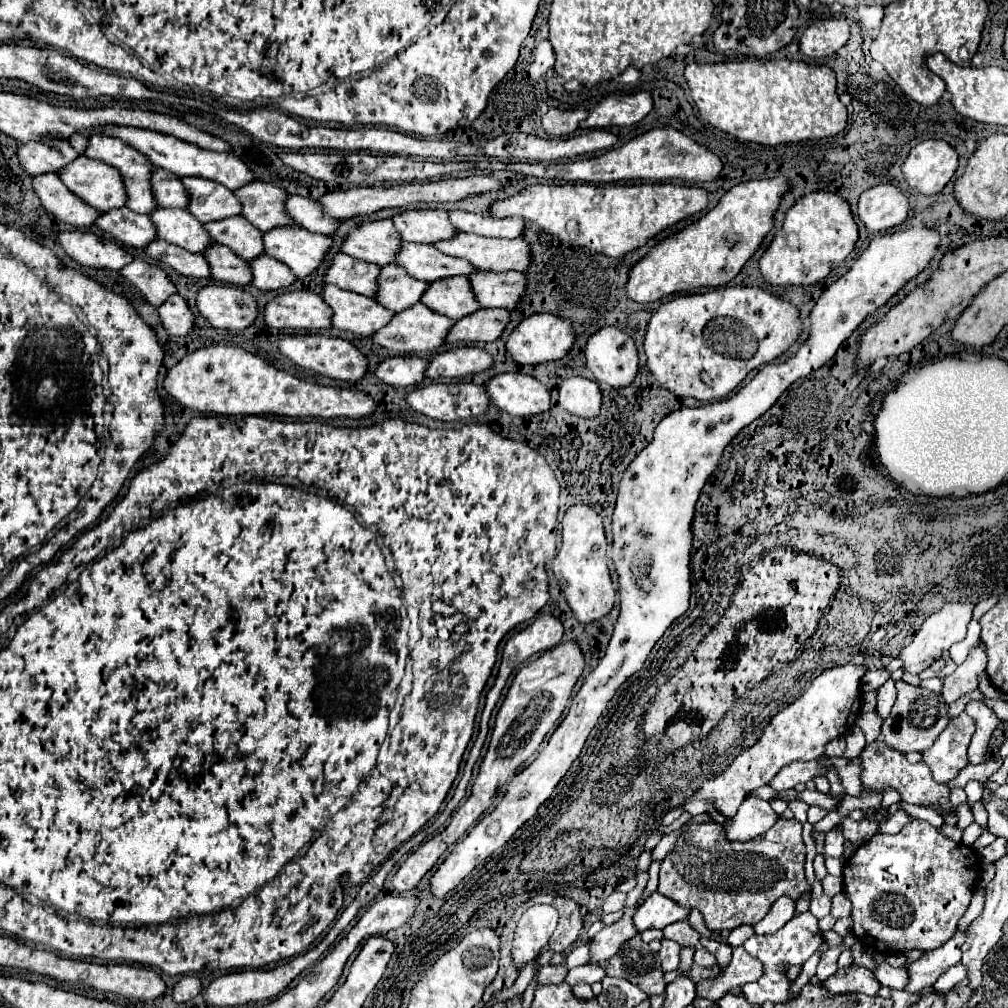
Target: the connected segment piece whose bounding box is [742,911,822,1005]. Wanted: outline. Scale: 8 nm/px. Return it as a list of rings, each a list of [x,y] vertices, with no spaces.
[[[804,911],[796,917],[792,917],[780,931],[776,931],[774,935],[752,935],[750,939],[744,941],[744,949],[756,957],[758,961],[762,961],[764,965],[764,975],[756,981],[756,983],[748,983],[742,987],[742,991],[746,993],[746,997],[750,999],[750,1003],[786,1003],[790,999],[790,989],[792,989],[792,979],[788,979],[788,971],[790,967],[802,967],[810,955],[820,947],[822,939],[820,939],[820,927],[818,927],[818,919],[810,913]]]

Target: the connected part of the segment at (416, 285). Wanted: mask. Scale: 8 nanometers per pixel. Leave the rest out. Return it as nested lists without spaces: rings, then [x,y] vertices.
[[[384,265],[378,275],[378,287],[376,287],[376,301],[382,303],[382,307],[398,313],[414,303],[420,301],[422,293],[426,291],[428,283],[422,283],[398,265]]]

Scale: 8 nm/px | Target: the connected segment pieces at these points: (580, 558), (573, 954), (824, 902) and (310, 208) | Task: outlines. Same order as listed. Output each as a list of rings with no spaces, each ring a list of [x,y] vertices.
[[[572,505],[562,519],[562,546],[552,560],[554,575],[566,581],[566,601],[580,623],[590,623],[614,607],[616,591],[606,559],[606,531],[602,517],[588,505]]]
[[[588,945],[574,947],[574,949],[570,951],[570,955],[566,957],[566,961],[564,961],[566,969],[572,969],[572,967],[576,967],[576,965],[586,965],[586,963],[588,963]]]
[[[822,895],[820,899],[812,899],[810,911],[812,911],[812,913],[818,917],[818,919],[822,919],[822,917],[830,915],[830,899],[828,899],[826,895]]]
[[[288,195],[284,201],[284,209],[288,217],[294,221],[294,225],[304,227],[308,231],[330,235],[338,227],[338,219],[322,213],[322,207],[318,207],[318,203],[312,199],[300,195]]]

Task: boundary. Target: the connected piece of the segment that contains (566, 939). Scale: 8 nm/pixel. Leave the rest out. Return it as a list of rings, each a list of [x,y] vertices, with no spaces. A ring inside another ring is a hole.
[[[560,915],[560,923],[558,929],[554,931],[552,939],[550,939],[550,951],[554,953],[562,953],[566,951],[578,937],[582,927],[582,917],[574,917],[574,915]]]

